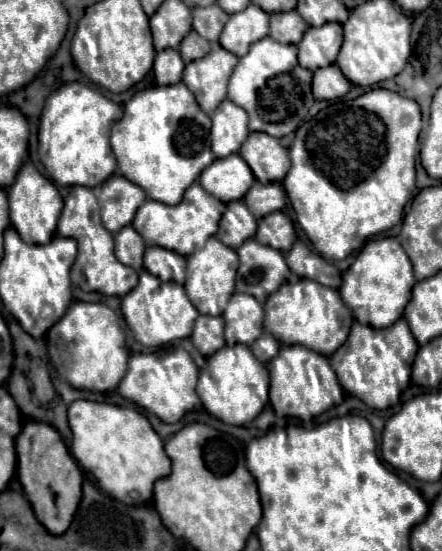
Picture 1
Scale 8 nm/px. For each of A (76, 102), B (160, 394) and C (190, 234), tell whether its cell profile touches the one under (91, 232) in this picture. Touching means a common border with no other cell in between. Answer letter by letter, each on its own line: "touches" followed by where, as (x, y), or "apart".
A: touches (83, 185)
B: apart
C: apart

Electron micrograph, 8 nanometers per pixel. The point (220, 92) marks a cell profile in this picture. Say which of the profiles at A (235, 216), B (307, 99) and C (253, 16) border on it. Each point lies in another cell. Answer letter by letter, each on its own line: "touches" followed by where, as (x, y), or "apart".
A: apart
B: touches (229, 77)
C: touches (228, 50)

